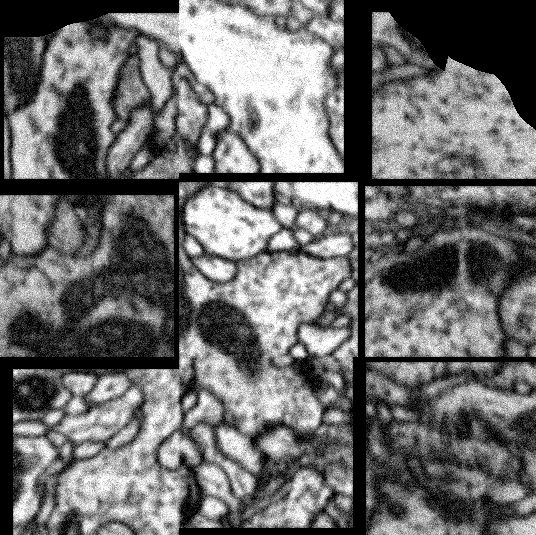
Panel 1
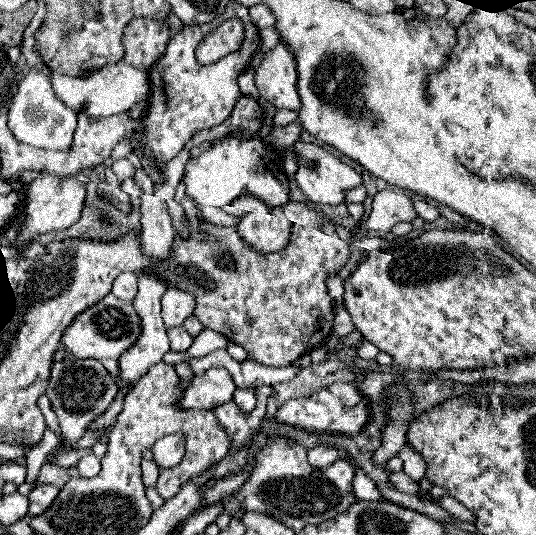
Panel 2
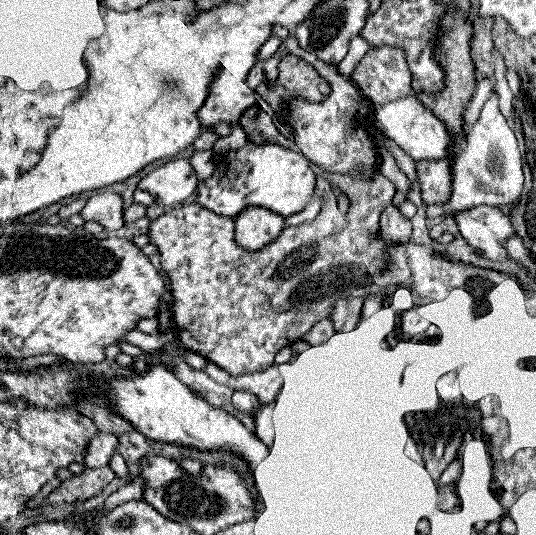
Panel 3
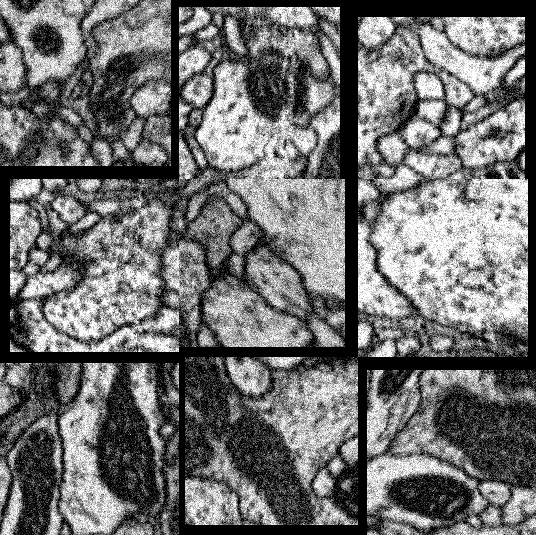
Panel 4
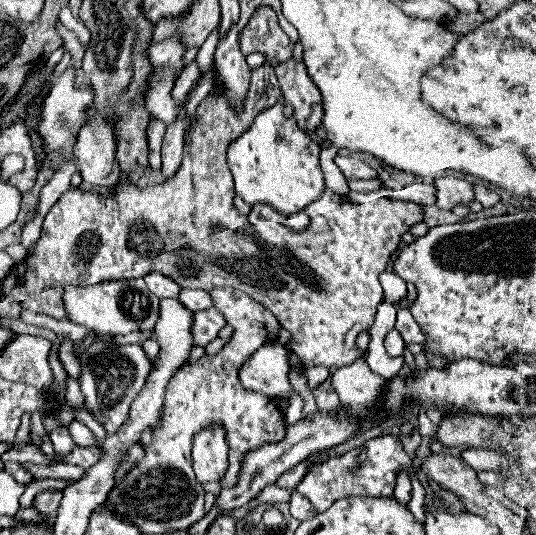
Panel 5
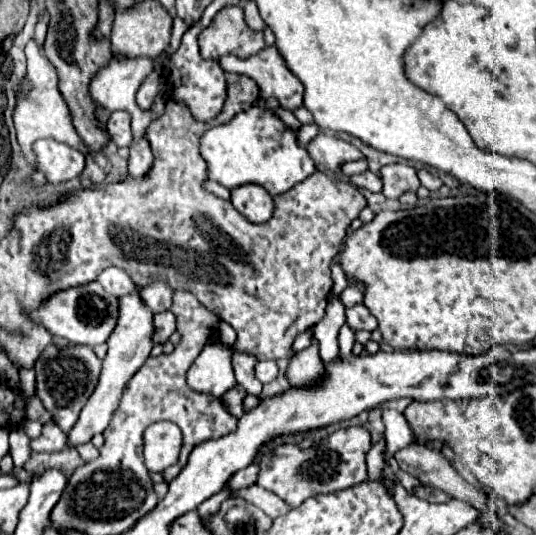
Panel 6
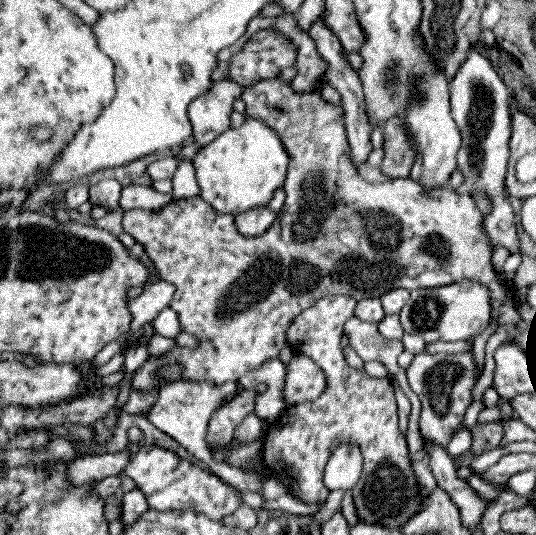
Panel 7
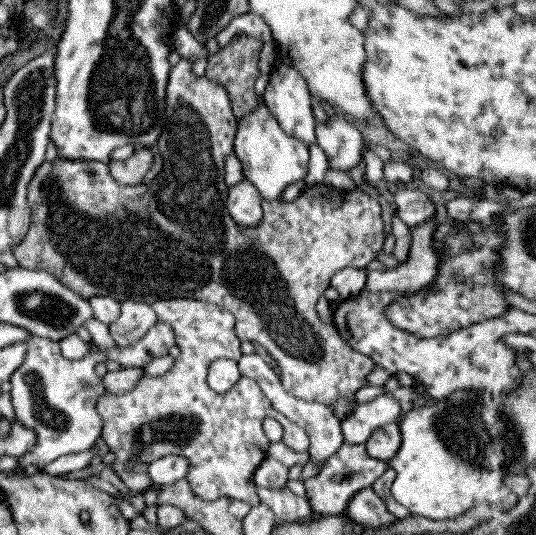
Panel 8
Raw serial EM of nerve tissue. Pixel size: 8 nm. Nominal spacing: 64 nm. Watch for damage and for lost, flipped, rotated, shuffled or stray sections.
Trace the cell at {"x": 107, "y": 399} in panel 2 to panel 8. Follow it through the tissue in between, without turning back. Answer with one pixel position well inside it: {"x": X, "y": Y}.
{"x": 56, "y": 396}

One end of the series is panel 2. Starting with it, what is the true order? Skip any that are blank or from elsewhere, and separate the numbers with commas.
2, 3, 6, 5, 7, 1, 4, 8

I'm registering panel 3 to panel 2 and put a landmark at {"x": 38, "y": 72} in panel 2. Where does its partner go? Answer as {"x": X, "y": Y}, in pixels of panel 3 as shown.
{"x": 489, "y": 108}

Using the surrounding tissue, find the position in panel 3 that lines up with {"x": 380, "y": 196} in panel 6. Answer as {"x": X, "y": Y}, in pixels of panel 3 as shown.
{"x": 121, "y": 225}

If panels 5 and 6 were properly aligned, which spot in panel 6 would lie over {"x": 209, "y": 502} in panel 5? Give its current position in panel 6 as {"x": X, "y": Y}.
{"x": 160, "y": 497}

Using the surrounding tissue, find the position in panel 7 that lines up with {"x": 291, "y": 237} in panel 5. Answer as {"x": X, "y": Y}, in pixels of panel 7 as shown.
{"x": 259, "y": 244}

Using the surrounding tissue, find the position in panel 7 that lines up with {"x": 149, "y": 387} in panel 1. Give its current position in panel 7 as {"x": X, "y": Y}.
{"x": 342, "y": 319}

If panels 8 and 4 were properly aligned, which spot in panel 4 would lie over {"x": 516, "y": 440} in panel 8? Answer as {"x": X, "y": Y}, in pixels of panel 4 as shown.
{"x": 309, "y": 95}

